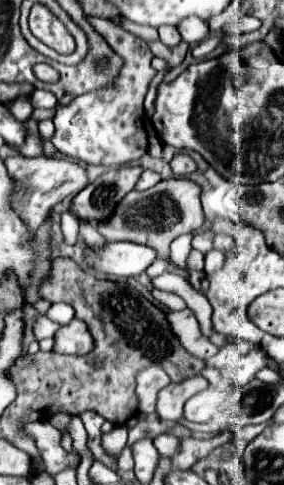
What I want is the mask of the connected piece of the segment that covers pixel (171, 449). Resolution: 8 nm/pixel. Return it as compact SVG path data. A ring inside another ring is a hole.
M162 433L154 439L154 447L158 449L160 457L162 459L170 459L174 455L178 455L180 451L180 439L174 437L174 435L168 435L168 433Z

